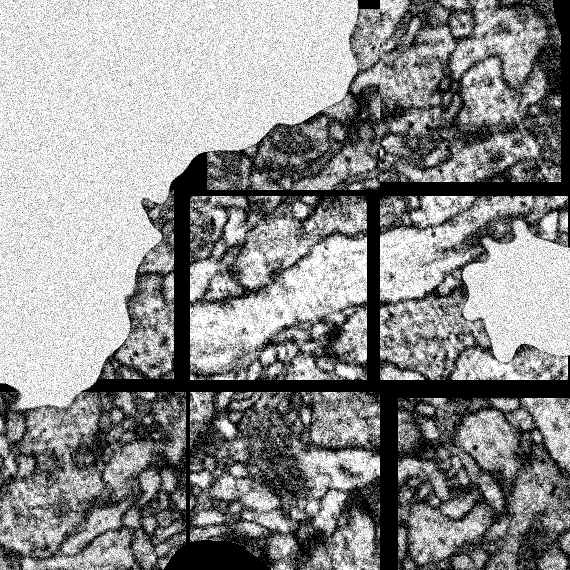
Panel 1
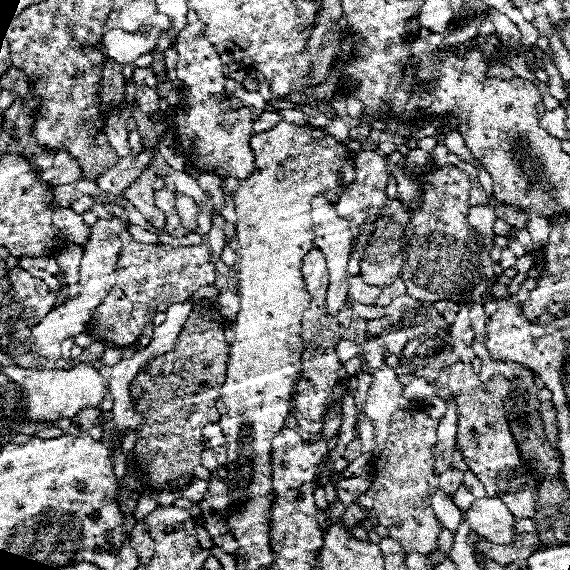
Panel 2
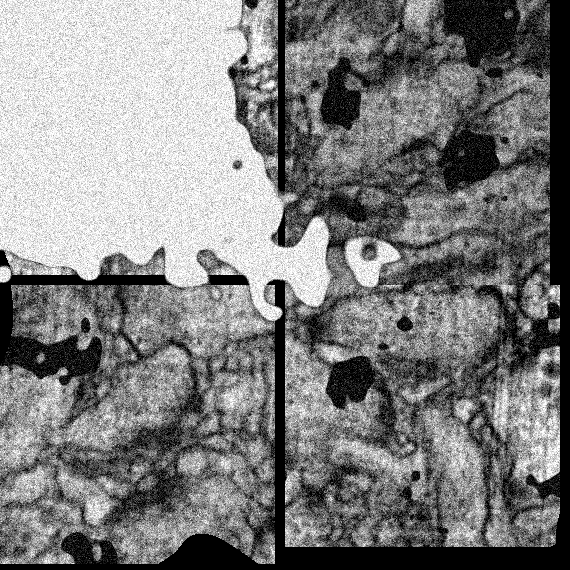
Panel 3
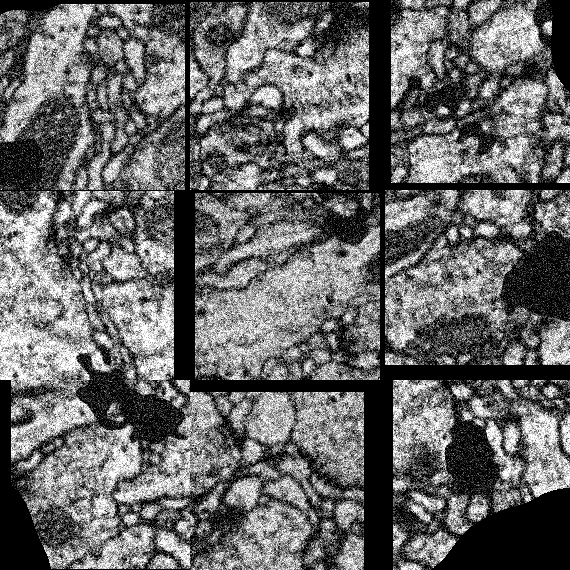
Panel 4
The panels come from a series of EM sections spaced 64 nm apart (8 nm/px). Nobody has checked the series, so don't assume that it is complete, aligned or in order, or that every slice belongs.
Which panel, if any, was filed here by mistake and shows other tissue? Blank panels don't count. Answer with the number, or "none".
none

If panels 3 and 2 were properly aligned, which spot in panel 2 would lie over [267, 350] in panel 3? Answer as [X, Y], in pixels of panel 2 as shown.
[219, 256]

